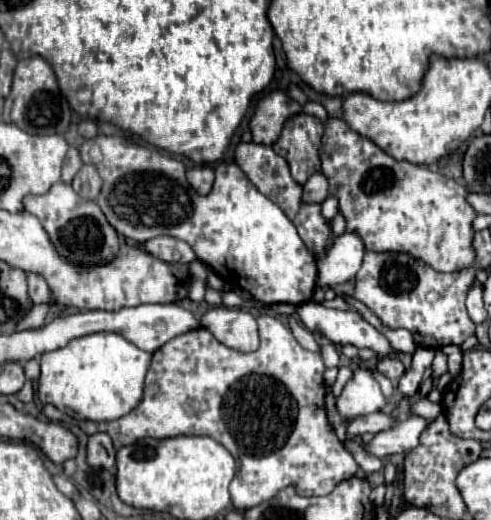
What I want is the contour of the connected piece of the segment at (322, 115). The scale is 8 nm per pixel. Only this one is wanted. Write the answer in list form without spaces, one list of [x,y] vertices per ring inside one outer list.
[[[315,101],[305,103],[305,105],[303,105],[303,113],[315,115],[315,117],[317,117],[317,119],[321,119],[321,121],[325,121],[325,119],[327,119],[327,111],[325,111],[325,107],[323,107],[321,103],[315,103]]]

